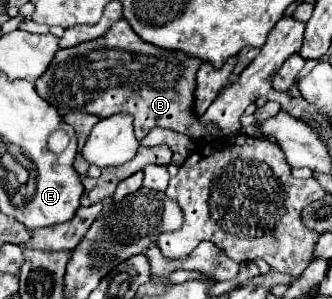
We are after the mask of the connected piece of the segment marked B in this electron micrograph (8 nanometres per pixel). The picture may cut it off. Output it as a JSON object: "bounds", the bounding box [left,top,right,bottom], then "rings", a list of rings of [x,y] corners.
{"bounds":[36,19,222,139],"rings":[[[126,19],[116,21],[106,37],[86,41],[82,45],[60,49],[50,69],[36,81],[36,91],[54,105],[60,115],[86,111],[98,117],[130,113],[134,117],[134,133],[142,139],[150,129],[164,127],[186,133],[192,139],[204,135],[220,137],[222,129],[214,123],[204,123],[194,111],[196,73],[202,59],[182,51],[158,49],[142,41]]]}

